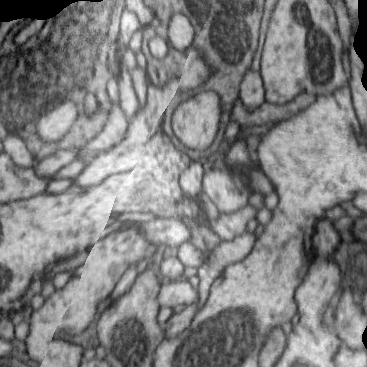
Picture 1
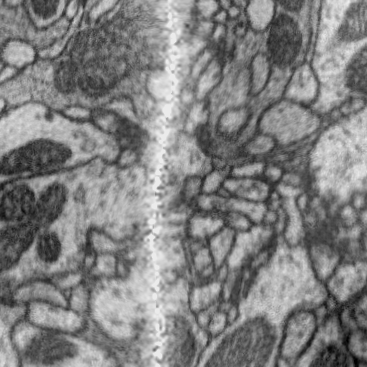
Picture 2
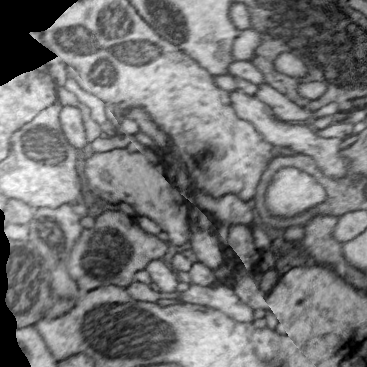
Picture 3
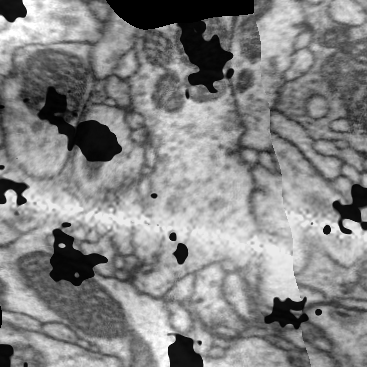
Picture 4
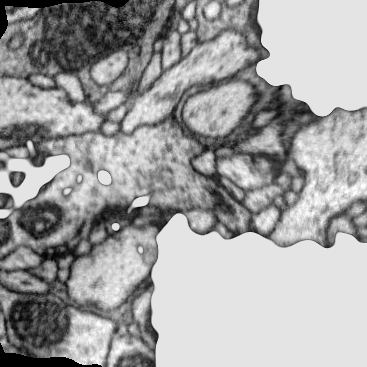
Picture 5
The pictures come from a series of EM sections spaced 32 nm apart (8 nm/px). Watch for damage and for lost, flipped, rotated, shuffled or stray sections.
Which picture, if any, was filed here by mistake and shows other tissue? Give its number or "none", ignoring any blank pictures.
none

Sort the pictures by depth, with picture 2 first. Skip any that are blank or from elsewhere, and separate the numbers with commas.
2, 3, 1, 5, 4

